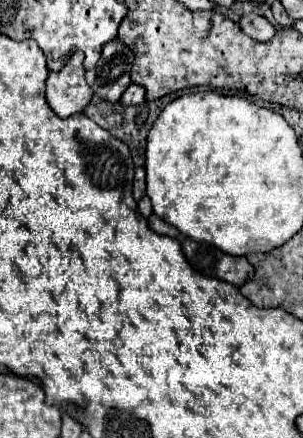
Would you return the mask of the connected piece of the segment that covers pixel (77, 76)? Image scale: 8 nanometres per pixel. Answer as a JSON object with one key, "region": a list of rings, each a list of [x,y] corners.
{"region":[[[75,52],[71,60],[59,72],[51,72],[47,78],[47,104],[51,110],[61,116],[69,118],[71,114],[83,112],[85,106],[93,98],[91,86],[83,78],[83,54]]]}

